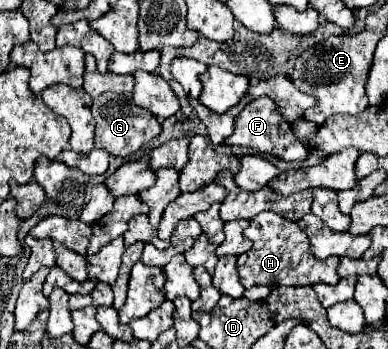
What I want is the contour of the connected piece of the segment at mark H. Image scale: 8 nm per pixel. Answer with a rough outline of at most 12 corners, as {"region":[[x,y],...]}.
{"region":[[263,211],[245,229],[243,287],[337,283],[295,221]]}

